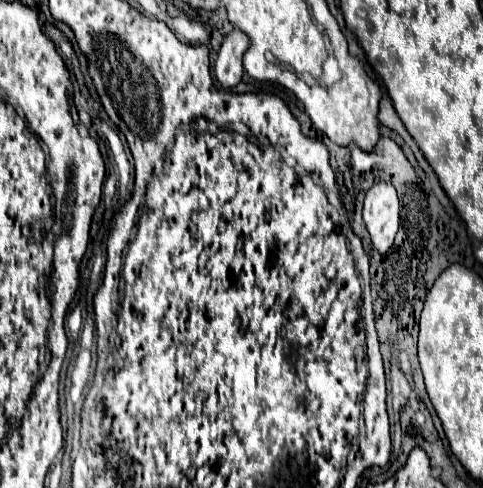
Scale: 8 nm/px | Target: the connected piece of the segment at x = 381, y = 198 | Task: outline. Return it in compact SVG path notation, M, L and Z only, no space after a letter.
M378 182L366 192L364 224L374 248L380 254L386 254L394 246L400 228L400 202L392 184Z

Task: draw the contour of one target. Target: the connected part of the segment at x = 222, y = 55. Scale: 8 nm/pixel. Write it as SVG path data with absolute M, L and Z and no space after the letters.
M236 28L232 30L232 34L224 38L224 44L218 52L218 60L214 66L216 78L224 88L234 88L236 84L242 82L242 74L244 74L242 56L248 48L250 48L250 38Z

